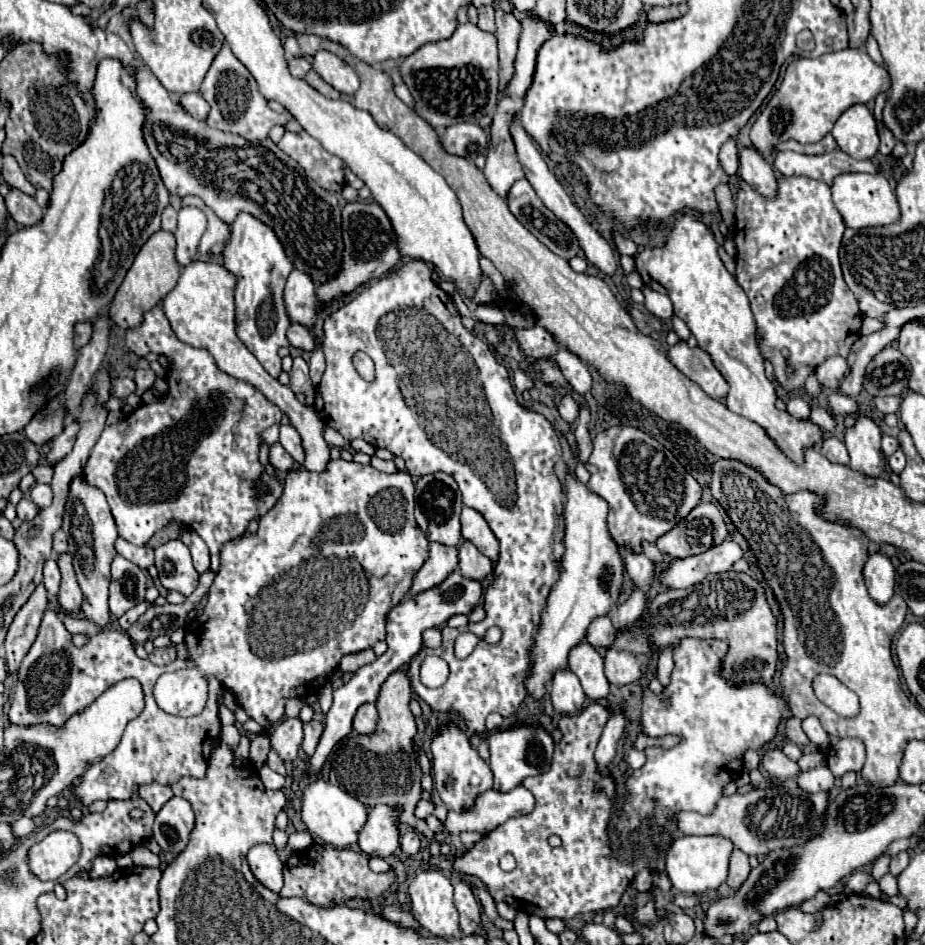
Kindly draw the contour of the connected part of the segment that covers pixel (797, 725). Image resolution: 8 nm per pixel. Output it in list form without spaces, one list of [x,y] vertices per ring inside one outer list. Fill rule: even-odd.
[[[790,718],[790,720],[786,722],[786,736],[788,736],[794,744],[798,744],[798,746],[810,744],[808,736],[806,736],[804,730],[802,730],[802,722],[800,722],[798,718]]]

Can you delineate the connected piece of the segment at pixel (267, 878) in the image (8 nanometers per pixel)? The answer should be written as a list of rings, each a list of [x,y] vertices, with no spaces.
[[[268,844],[254,846],[248,852],[248,866],[260,884],[264,884],[272,892],[280,892],[284,884],[282,880],[284,864],[280,862],[274,846],[268,846]]]

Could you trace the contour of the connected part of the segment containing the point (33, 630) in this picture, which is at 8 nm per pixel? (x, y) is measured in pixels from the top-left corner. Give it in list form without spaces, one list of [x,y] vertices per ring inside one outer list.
[[[38,584],[36,590],[32,592],[32,596],[28,598],[28,602],[20,608],[20,612],[14,616],[14,620],[8,628],[4,648],[6,648],[6,664],[8,664],[10,672],[18,672],[20,662],[28,654],[32,642],[36,640],[46,606],[48,606],[46,588],[42,584]]]

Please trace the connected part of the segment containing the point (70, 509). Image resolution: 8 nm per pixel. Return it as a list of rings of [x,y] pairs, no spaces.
[[[76,476],[70,484],[62,530],[68,536],[68,552],[72,554],[76,580],[84,594],[82,612],[86,614],[88,620],[96,622],[98,626],[106,626],[110,622],[110,610],[108,610],[110,564],[112,564],[112,558],[116,558],[116,554],[118,554],[114,548],[114,542],[120,534],[116,530],[116,522],[110,514],[104,492],[98,488],[92,488],[82,476]]]

